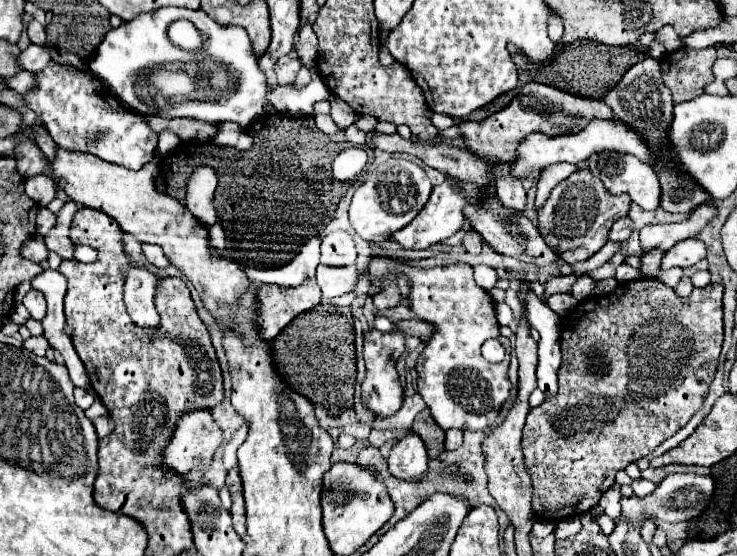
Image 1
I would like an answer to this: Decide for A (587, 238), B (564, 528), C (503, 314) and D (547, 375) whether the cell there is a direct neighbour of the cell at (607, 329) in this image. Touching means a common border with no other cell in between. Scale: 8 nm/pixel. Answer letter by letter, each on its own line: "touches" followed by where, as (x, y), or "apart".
A: apart
B: touches (568, 518)
C: apart
D: touches (560, 359)

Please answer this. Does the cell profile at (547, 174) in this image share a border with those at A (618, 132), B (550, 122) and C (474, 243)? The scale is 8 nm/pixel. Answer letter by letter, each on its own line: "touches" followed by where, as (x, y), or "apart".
A: touches (558, 162)
B: apart
C: apart

